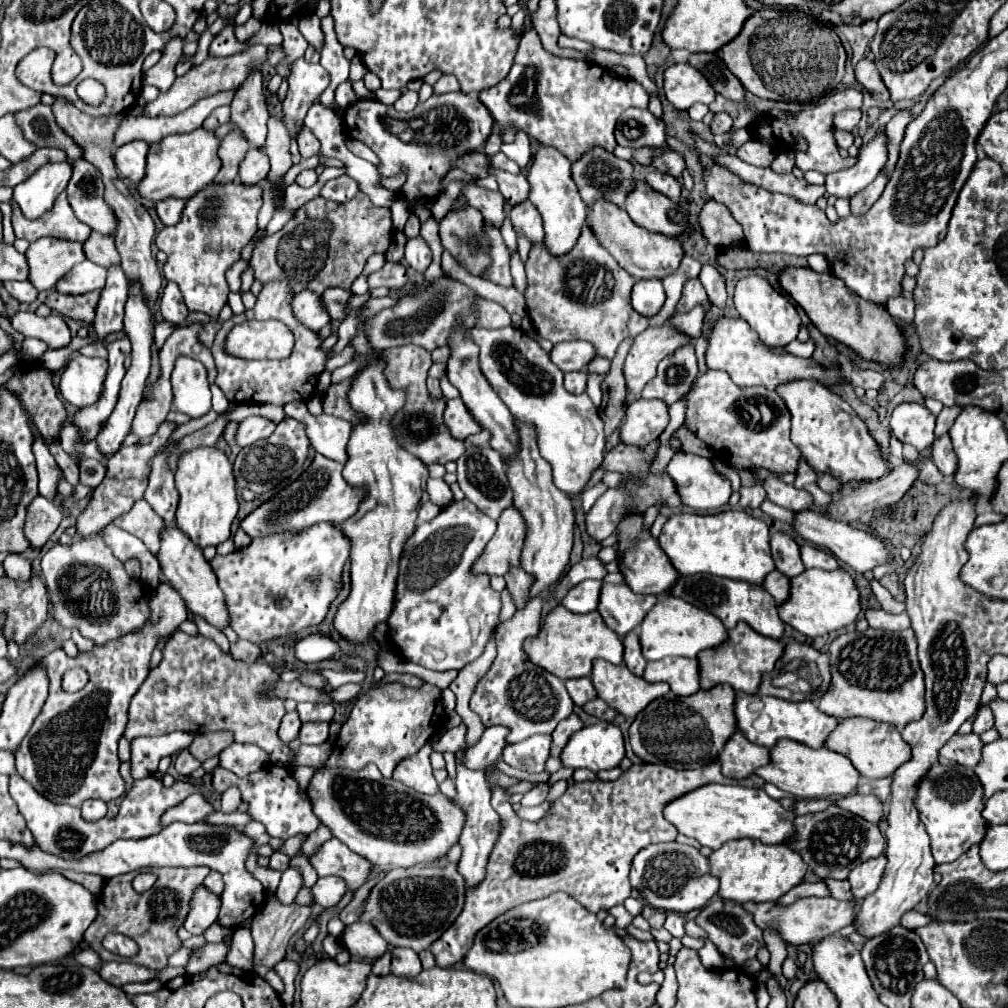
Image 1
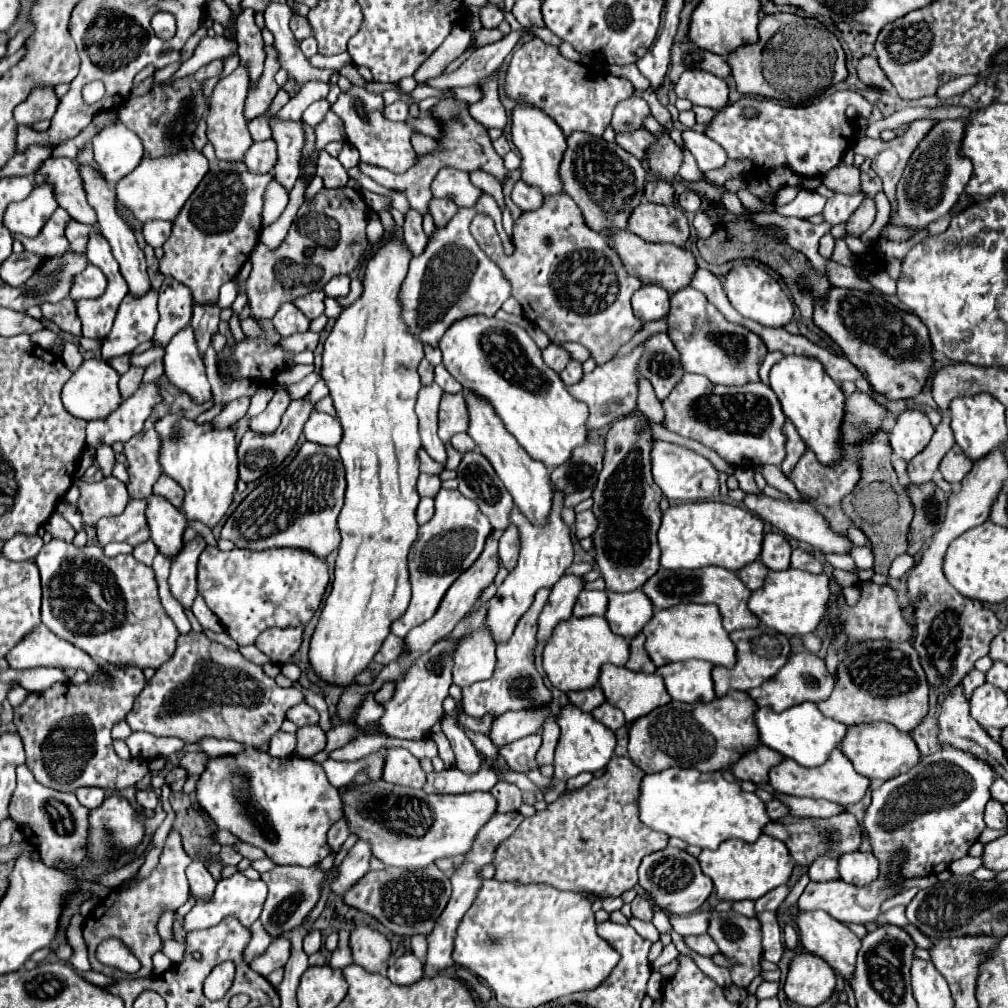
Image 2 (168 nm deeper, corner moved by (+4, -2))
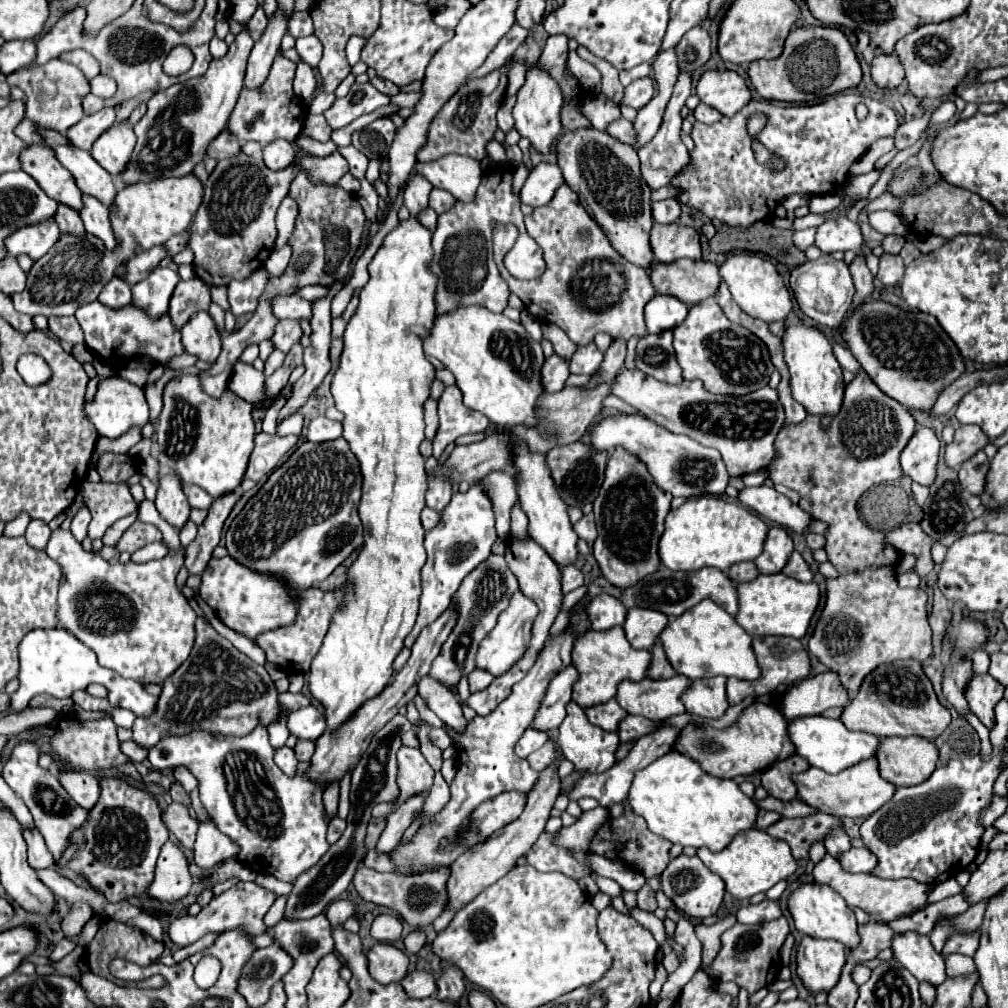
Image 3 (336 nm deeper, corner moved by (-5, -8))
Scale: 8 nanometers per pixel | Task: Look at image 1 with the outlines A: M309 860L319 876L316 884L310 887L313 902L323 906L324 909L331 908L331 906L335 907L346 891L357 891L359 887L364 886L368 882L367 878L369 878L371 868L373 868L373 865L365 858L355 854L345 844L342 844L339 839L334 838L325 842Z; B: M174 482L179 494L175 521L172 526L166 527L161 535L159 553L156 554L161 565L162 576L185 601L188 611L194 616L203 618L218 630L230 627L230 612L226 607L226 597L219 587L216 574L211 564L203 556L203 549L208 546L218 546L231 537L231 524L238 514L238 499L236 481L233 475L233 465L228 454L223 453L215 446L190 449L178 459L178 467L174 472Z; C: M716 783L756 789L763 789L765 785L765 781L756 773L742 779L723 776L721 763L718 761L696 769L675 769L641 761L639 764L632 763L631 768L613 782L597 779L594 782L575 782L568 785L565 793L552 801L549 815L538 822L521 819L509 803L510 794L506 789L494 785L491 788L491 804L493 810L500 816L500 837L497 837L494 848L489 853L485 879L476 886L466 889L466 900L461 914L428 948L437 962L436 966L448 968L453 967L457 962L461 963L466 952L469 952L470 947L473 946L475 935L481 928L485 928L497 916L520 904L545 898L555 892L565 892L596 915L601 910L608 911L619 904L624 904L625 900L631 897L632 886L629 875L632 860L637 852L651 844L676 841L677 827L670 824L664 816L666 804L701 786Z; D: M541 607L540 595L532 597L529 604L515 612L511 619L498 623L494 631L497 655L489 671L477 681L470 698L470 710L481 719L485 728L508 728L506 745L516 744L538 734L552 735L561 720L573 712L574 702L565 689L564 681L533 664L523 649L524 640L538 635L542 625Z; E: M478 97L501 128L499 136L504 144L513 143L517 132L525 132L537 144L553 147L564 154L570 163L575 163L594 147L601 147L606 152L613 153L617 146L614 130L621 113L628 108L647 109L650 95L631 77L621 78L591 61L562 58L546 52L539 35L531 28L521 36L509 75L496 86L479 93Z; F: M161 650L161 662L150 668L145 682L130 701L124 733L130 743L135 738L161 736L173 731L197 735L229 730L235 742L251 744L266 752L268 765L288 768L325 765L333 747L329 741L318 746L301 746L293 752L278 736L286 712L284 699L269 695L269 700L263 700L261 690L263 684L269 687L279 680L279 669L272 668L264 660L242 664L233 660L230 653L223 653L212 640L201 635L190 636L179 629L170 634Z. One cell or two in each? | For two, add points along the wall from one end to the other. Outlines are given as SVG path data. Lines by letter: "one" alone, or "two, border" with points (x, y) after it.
A: two, border (319, 877), (336, 875), (344, 882), (347, 890)
B: two, border (174, 523), (187, 537), (201, 551)
C: one
D: one
E: one
F: one

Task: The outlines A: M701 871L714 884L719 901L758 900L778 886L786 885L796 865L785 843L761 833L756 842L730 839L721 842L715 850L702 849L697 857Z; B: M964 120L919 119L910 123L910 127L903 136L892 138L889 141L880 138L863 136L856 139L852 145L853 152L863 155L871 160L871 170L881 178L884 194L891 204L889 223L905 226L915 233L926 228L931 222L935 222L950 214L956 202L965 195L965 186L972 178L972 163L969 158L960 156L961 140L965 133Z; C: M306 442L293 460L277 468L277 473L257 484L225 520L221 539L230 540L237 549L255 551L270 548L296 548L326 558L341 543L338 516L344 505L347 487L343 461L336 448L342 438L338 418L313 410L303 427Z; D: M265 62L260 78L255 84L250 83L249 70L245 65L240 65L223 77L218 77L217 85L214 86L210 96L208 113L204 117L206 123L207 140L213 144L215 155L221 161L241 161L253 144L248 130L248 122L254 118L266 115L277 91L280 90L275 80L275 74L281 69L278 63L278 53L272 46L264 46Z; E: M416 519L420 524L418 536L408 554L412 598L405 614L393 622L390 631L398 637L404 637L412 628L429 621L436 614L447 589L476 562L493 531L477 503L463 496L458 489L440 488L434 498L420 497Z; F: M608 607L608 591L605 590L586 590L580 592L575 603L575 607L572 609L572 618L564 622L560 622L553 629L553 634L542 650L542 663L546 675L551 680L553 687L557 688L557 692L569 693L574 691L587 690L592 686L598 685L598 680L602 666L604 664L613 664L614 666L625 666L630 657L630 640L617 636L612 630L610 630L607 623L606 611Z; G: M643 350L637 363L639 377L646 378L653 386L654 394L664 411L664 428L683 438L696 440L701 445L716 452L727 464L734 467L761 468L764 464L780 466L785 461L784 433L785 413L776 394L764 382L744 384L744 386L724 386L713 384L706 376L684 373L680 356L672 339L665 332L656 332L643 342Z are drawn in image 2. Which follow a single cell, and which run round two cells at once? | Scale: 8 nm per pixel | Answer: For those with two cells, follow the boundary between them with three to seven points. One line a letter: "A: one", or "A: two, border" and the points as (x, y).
A: one
B: two, border (936, 121), (918, 142), (896, 183), (895, 196), (897, 204), (896, 210), (891, 214)
C: two, border (307, 441), (314, 441), (323, 445), (333, 445), (335, 447)
D: two, border (251, 84), (246, 94), (243, 109), (244, 119), (247, 123)
E: two, border (434, 498), (432, 515), (420, 525)
F: two, border (603, 616), (587, 615), (584, 617), (572, 617)
G: two, border (684, 373), (672, 388), (661, 401)

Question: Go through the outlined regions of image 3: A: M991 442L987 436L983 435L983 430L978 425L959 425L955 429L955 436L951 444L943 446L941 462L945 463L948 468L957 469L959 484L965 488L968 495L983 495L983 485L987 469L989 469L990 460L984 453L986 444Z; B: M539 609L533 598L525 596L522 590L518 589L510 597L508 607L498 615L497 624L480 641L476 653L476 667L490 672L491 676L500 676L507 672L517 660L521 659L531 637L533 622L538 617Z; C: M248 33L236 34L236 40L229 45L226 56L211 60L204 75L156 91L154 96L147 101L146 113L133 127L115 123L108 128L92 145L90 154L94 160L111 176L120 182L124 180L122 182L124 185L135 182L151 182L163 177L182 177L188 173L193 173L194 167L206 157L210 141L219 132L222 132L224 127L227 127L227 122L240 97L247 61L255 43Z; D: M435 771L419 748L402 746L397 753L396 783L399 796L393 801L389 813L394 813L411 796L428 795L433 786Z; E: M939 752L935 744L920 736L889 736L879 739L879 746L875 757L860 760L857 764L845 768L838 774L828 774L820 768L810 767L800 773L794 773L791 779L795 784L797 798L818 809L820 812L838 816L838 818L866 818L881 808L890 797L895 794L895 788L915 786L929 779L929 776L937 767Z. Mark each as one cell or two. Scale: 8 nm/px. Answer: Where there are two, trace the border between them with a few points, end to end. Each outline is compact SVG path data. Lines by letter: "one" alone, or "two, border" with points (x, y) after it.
A: two, border (983, 449), (981, 448), (976, 451), (956, 468)
B: one
C: two, border (133, 127), (132, 130), (136, 139), (135, 146), (128, 165), (118, 178)
D: one
E: two, border (875, 757), (878, 772), (896, 787)

